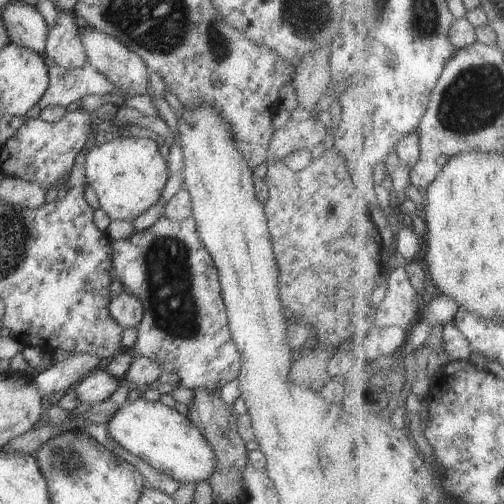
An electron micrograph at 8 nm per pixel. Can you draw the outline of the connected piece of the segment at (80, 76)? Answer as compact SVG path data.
M88 63L75 69L54 65L48 68L47 74L47 89L36 104L39 110L52 105L66 107L74 100L88 95L121 93L117 86L113 86L103 74Z

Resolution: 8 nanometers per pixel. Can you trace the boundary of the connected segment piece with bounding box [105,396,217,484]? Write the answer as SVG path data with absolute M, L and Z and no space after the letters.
M141 396L133 401L124 399L105 423L105 428L109 438L121 448L180 484L208 480L216 468L215 456L203 434L186 416L158 401L147 402Z

